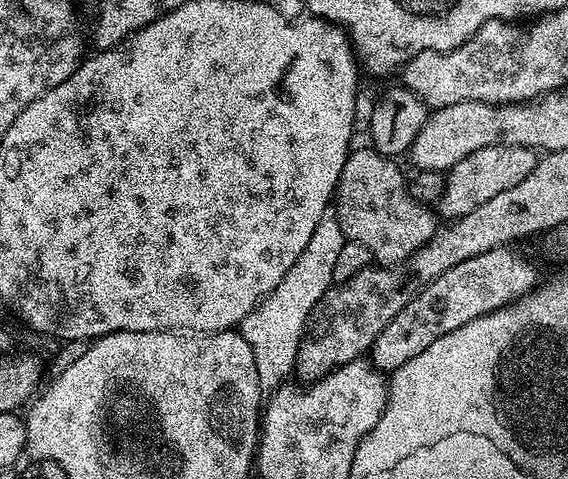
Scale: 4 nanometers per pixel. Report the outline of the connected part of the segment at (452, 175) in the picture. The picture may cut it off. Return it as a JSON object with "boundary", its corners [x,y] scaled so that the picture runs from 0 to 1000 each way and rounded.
{"boundary":[[[880,299],[813,328],[806,344],[785,359],[782,401],[771,426],[771,441],[776,441],[773,447],[782,447],[789,461],[812,457],[820,445],[842,436],[842,428],[863,420],[863,411],[914,386],[940,353],[945,330],[945,317],[935,307],[886,307]]]}

